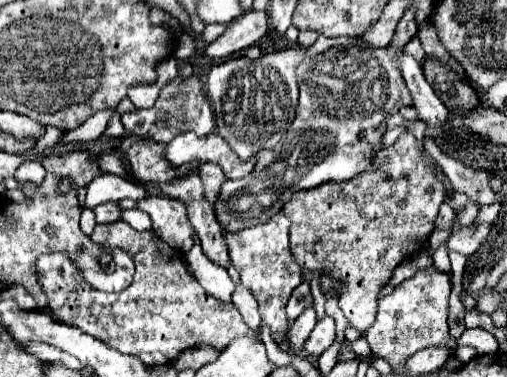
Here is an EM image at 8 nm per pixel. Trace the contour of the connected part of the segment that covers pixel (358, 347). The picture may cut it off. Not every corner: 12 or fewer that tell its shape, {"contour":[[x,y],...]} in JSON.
{"contour":[[364,337],[354,342],[344,341],[341,351],[348,348],[360,356],[371,354]]}

